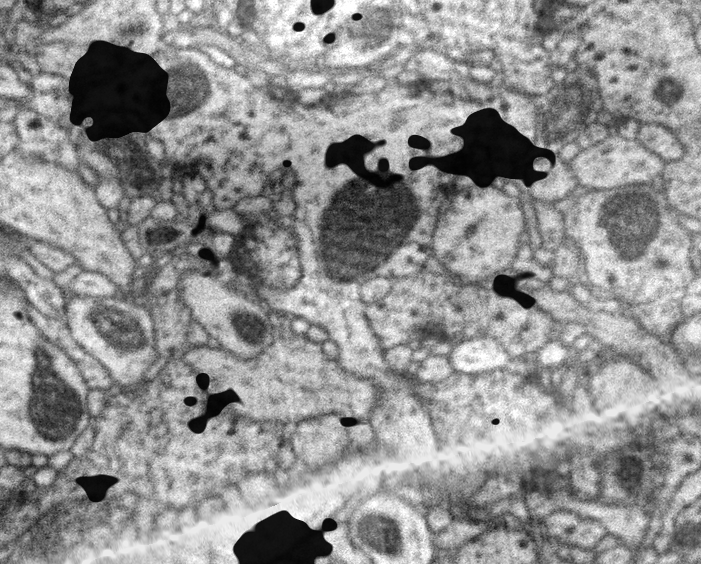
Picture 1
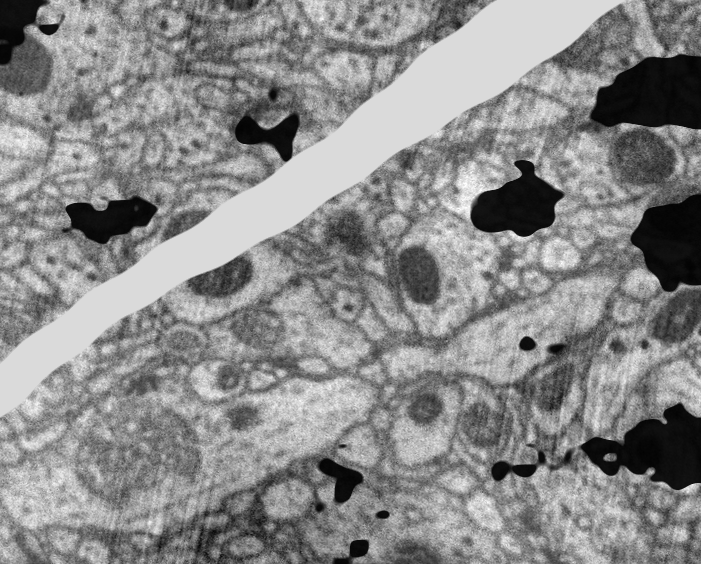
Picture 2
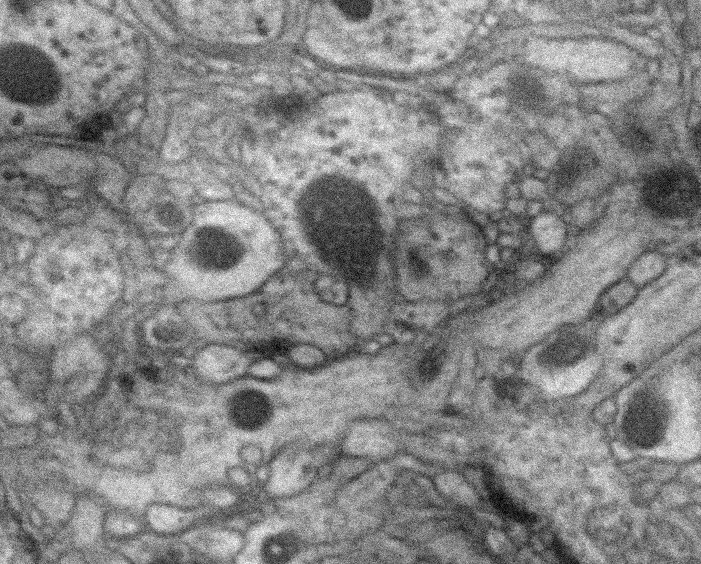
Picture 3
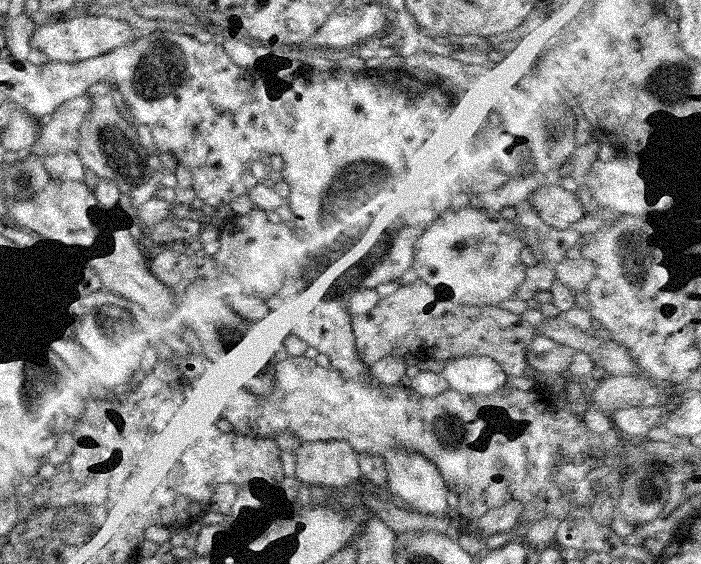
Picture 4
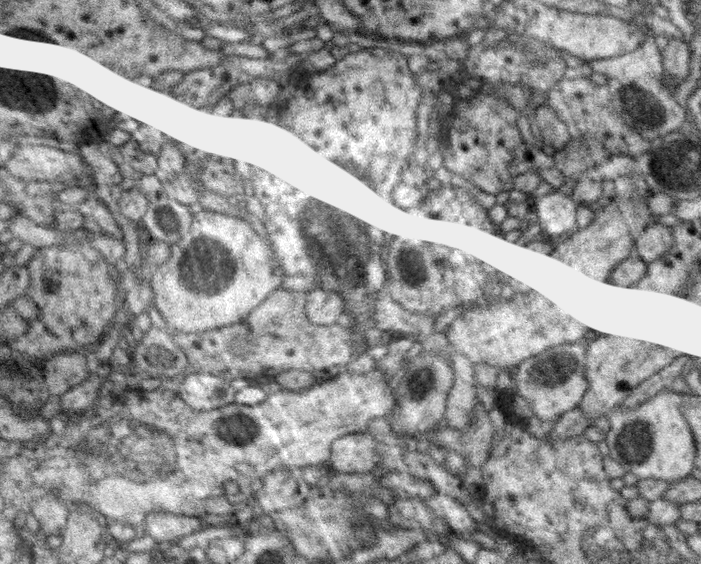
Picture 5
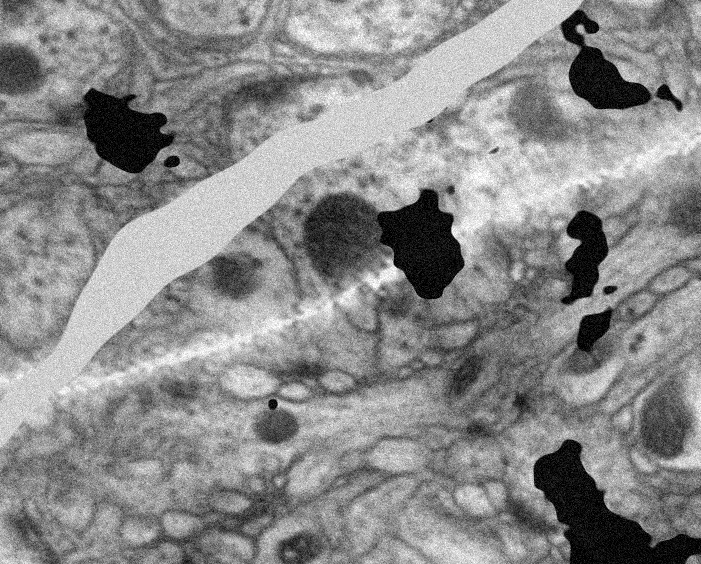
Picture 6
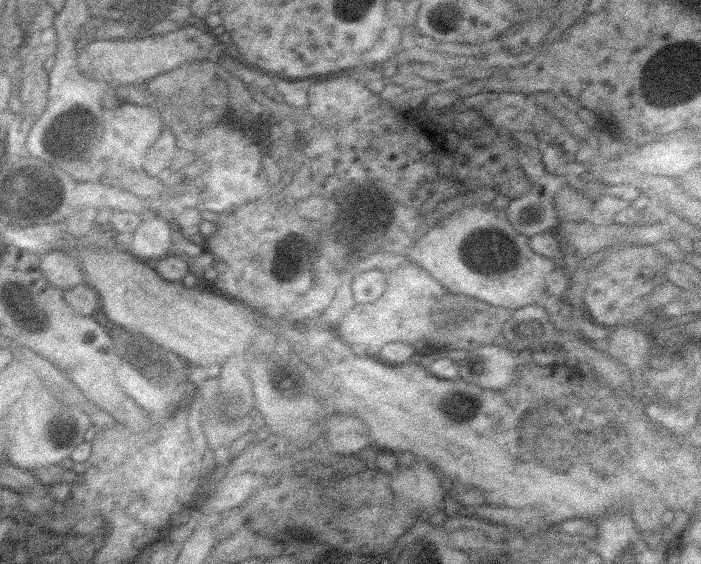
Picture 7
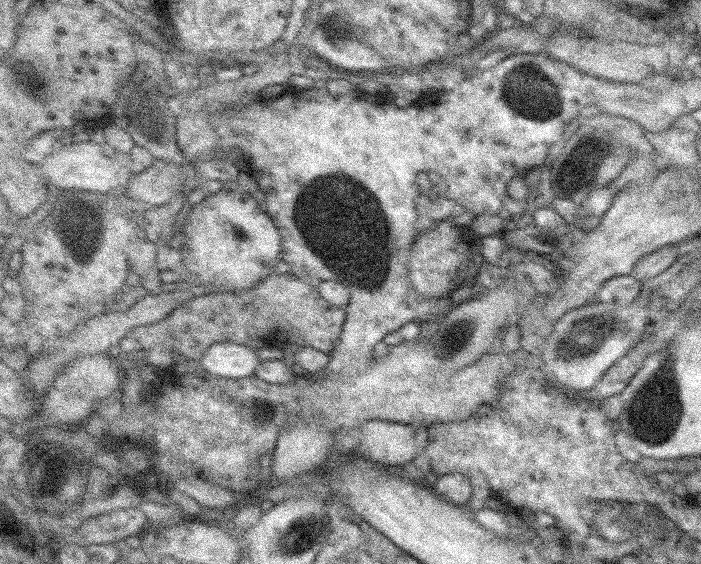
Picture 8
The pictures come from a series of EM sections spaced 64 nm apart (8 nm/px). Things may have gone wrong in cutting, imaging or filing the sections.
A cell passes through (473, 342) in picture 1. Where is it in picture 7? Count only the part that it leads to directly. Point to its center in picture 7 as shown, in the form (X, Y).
(486, 367)

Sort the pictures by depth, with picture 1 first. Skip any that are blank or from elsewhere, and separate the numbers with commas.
1, 8, 4, 6, 3, 5, 7, 2

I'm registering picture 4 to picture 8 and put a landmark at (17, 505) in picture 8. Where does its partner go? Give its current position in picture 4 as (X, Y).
(678, 514)

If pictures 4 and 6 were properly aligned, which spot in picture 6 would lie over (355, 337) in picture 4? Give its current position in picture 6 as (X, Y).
(372, 355)

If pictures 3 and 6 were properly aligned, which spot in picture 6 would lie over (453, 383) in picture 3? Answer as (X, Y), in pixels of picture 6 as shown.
(477, 402)

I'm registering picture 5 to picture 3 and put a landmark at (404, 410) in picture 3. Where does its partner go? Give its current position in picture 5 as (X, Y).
(398, 425)

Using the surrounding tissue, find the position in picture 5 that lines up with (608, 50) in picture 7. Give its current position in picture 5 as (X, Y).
(99, 33)

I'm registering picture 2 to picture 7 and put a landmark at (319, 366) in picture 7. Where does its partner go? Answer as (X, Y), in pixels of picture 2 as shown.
(395, 386)

